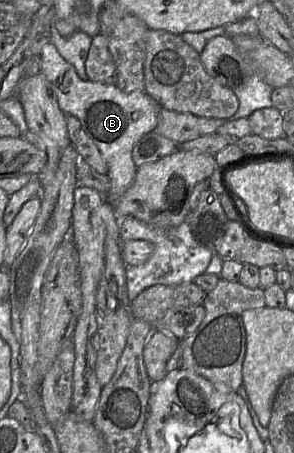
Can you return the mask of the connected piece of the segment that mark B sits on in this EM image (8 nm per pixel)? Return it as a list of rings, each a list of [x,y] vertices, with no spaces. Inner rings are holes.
[[[52,42],[42,48],[40,73],[53,87],[60,109],[79,119],[106,159],[110,190],[105,198],[114,204],[114,200],[120,198],[135,180],[138,167],[132,158],[133,149],[143,136],[156,129],[161,105],[145,91],[125,93],[116,84],[82,80]]]

